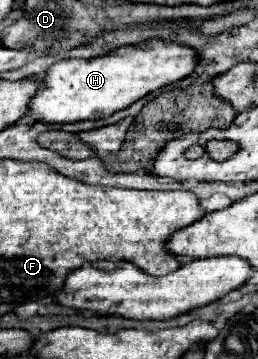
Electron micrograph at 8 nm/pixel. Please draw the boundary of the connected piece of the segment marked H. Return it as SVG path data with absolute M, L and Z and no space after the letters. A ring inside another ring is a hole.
M146 40L134 46L134 54L106 54L90 60L60 60L42 78L44 88L30 102L28 116L38 116L48 124L66 124L76 120L108 118L118 110L128 108L136 100L162 86L174 84L194 72L200 52L182 44L166 40Z

